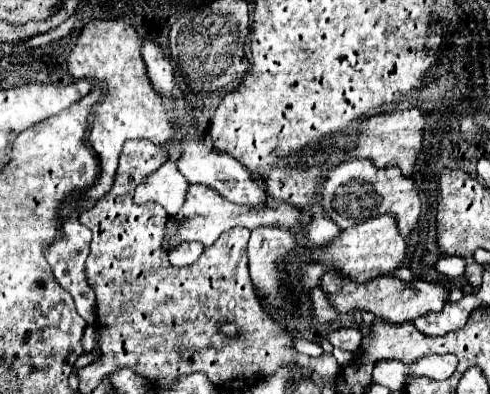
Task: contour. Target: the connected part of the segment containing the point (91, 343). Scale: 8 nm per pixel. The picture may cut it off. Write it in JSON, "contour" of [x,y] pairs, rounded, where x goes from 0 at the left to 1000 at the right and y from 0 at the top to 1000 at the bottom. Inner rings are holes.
{"contour":[[[178,822],[167,858],[169,896],[186,893],[198,881],[198,838],[192,825]]]}

